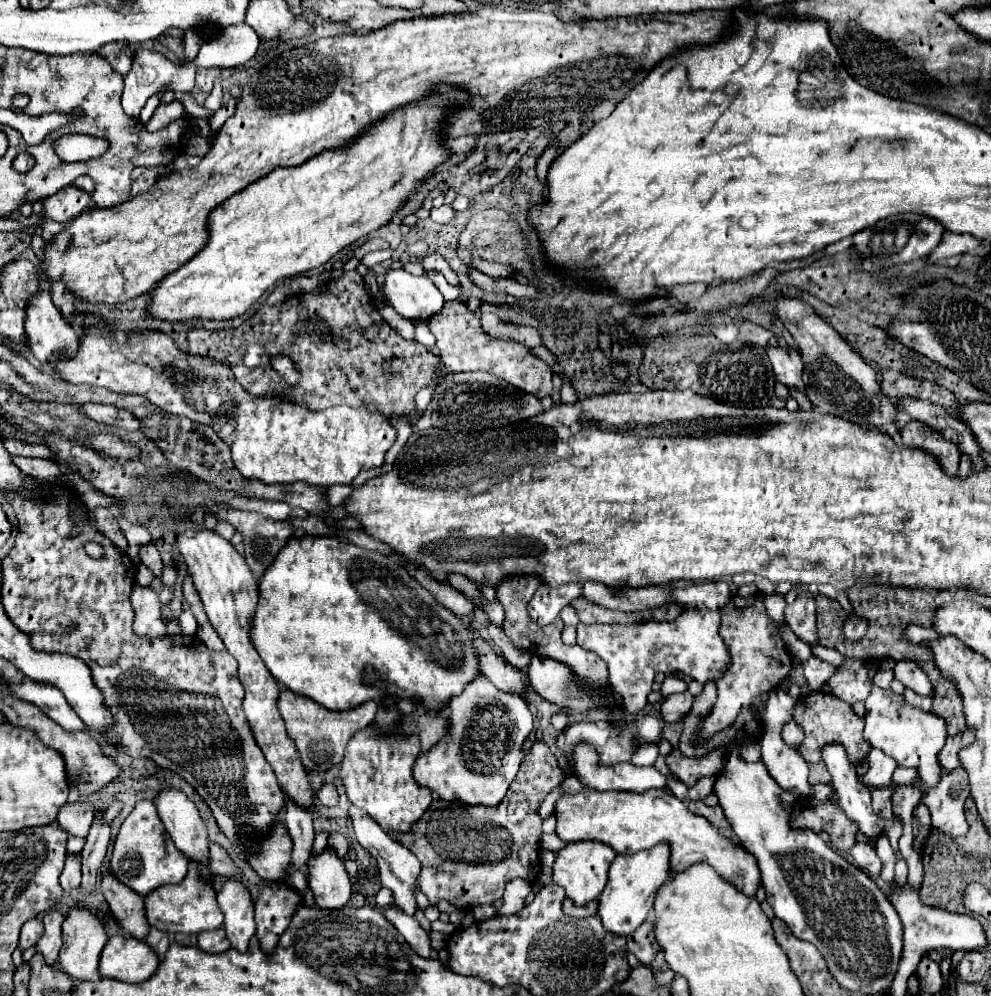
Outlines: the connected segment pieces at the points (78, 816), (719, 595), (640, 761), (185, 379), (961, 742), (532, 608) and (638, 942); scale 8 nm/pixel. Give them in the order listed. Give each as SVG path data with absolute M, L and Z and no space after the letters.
M74 802L74 804L62 804L58 812L58 824L64 828L70 836L86 836L88 828L94 820L96 808L90 802Z
M718 578L718 580L708 580L708 582L676 582L676 584L668 584L668 588L672 588L672 600L676 604L682 604L682 614L672 620L672 622L638 622L632 626L624 626L624 624L578 624L578 646L582 646L584 650L596 652L606 664L608 664L608 672L610 672L610 684L614 688L614 692L618 692L622 696L624 702L624 710L630 714L630 718L636 718L644 706L646 706L646 696L652 690L652 680L658 672L670 674L670 672L682 672L686 676L690 676L692 680L698 680L702 684L706 684L708 680L716 680L724 668L728 666L730 654L728 648L724 646L716 624L720 622L720 608L724 608L724 604L728 604L730 600L730 582L726 578Z
M644 744L644 746L636 748L630 762L634 766L654 766L656 758L658 758L658 746L656 744Z
M108 324L84 328L84 334L78 338L76 356L72 360L56 360L54 364L60 378L68 384L90 384L108 388L112 392L140 394L170 414L188 416L190 420L212 424L216 434L230 446L236 470L248 480L260 480L264 484L292 484L296 480L304 480L308 484L324 488L332 484L350 484L362 470L380 468L384 464L386 450L396 440L396 430L380 412L372 414L366 408L354 410L348 406L336 406L312 414L294 404L286 404L278 396L260 398L246 394L226 364L180 352L174 340L164 332L152 330L150 334L132 334L124 340L118 340L114 336L116 334Z
M948 738L946 740L946 744L944 744L944 748L940 750L940 756L938 756L940 768L944 772L950 772L950 770L954 770L954 768L960 766L958 750L964 748L964 746L968 746L968 742L972 742L972 738Z
M542 584L530 600L528 612L534 620L540 620L540 626L546 626L558 618L564 606L582 596L580 590L582 586L578 584L566 584L558 588L548 588L548 584Z
M650 912L650 916L646 918L646 922L628 936L628 952L632 952L644 966L648 966L652 962L652 958L656 956L656 948L650 942L650 934L652 934L652 926L654 926L654 914Z

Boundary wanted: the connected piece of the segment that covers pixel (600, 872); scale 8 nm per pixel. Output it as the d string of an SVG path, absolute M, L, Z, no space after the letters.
M572 842L566 844L562 850L556 852L556 862L554 862L554 882L566 890L566 896L574 900L576 906L584 906L586 902L598 898L606 886L606 876L612 860L616 858L616 852L608 844L600 842Z

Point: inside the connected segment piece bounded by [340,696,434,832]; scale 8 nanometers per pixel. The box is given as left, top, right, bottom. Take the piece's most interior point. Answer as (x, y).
(377, 771)

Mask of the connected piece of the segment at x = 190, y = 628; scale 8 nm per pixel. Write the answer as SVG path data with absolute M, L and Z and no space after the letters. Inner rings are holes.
M184 610L184 612L180 614L180 618L178 618L178 624L180 624L180 630L182 630L182 634L186 634L186 636L192 636L192 634L196 632L196 628L198 628L198 624L196 624L196 618L192 616L192 612L190 612L190 610Z

